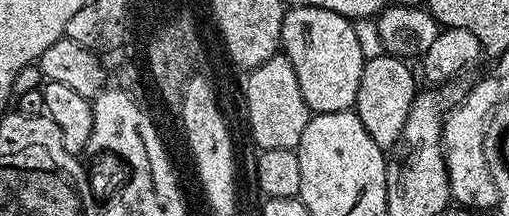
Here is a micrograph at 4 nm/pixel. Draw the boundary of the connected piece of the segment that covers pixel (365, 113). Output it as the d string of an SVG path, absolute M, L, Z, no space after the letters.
M388 53L366 60L363 75L359 82L359 92L356 94L354 111L364 129L367 130L375 144L383 150L392 149L401 139L403 126L406 125L407 114L413 105L417 93L415 76L406 61L390 56Z

